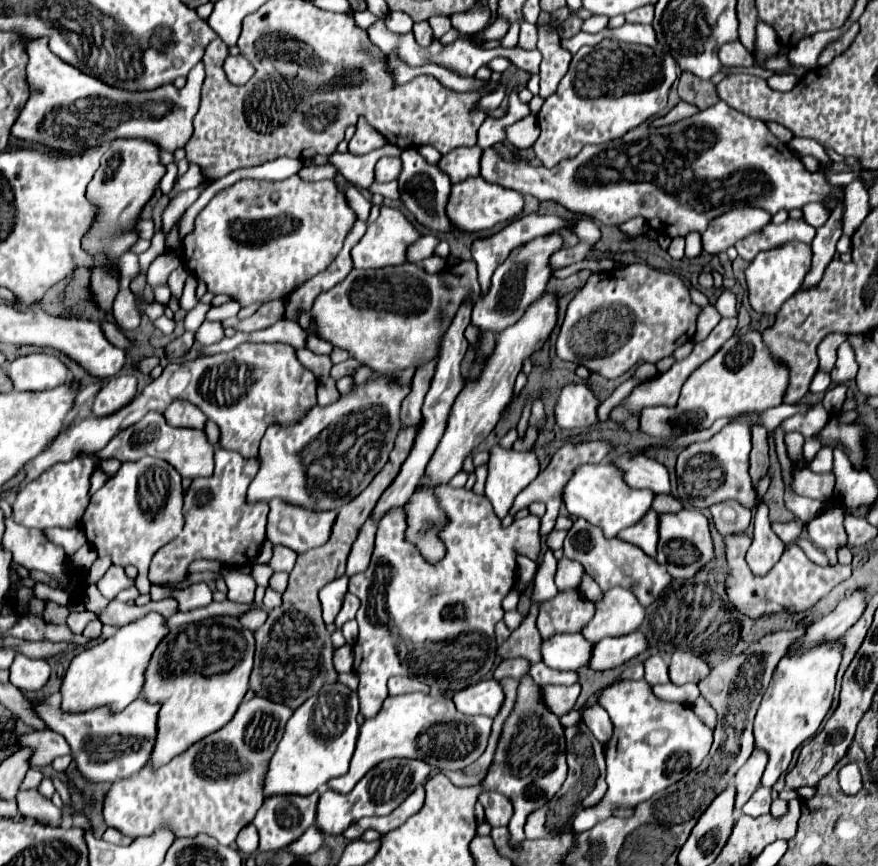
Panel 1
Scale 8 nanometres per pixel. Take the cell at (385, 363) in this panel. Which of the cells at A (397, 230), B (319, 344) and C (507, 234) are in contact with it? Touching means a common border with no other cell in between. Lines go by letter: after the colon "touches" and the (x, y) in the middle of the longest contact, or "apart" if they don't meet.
A: touches (380, 268)
B: touches (324, 338)
C: touches (477, 275)

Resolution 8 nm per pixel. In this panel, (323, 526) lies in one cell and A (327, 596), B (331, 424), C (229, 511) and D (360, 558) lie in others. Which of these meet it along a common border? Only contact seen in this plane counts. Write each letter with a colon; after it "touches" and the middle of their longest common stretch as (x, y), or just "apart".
A: apart
B: touches (302, 506)
C: touches (267, 521)
D: apart

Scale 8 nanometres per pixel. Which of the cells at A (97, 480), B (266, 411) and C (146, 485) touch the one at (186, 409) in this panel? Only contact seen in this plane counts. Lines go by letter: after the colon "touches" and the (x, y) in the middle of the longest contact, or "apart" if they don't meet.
A: apart
B: touches (198, 408)
C: apart

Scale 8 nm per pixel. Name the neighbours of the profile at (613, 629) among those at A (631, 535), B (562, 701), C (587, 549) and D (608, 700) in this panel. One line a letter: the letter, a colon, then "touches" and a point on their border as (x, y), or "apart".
A: apart
B: apart
C: touches (631, 591)
D: apart

